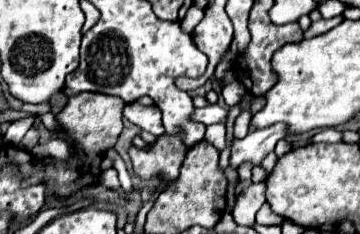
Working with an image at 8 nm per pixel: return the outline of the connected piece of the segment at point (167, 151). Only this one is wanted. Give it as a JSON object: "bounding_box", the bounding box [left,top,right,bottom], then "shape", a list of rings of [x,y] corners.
{"bounding_box":[129,131,189,181],"shape":[[[179,131],[177,135],[159,135],[155,143],[147,145],[147,149],[131,147],[129,157],[139,179],[161,177],[163,181],[175,181],[187,151],[189,147],[183,143],[183,135]]]}

